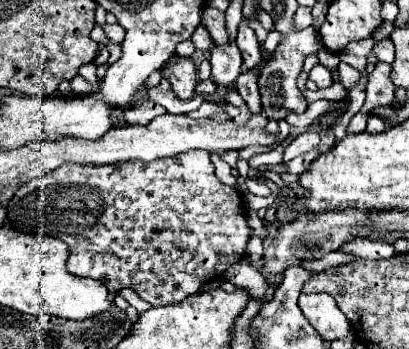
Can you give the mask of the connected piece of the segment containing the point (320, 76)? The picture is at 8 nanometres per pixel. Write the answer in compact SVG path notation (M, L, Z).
M318 63L318 65L314 65L314 67L312 67L312 71L310 71L308 75L310 75L310 79L312 79L312 81L316 81L316 85L318 85L320 89L330 87L330 85L334 83L332 73L330 73L324 65L320 65L320 63Z

